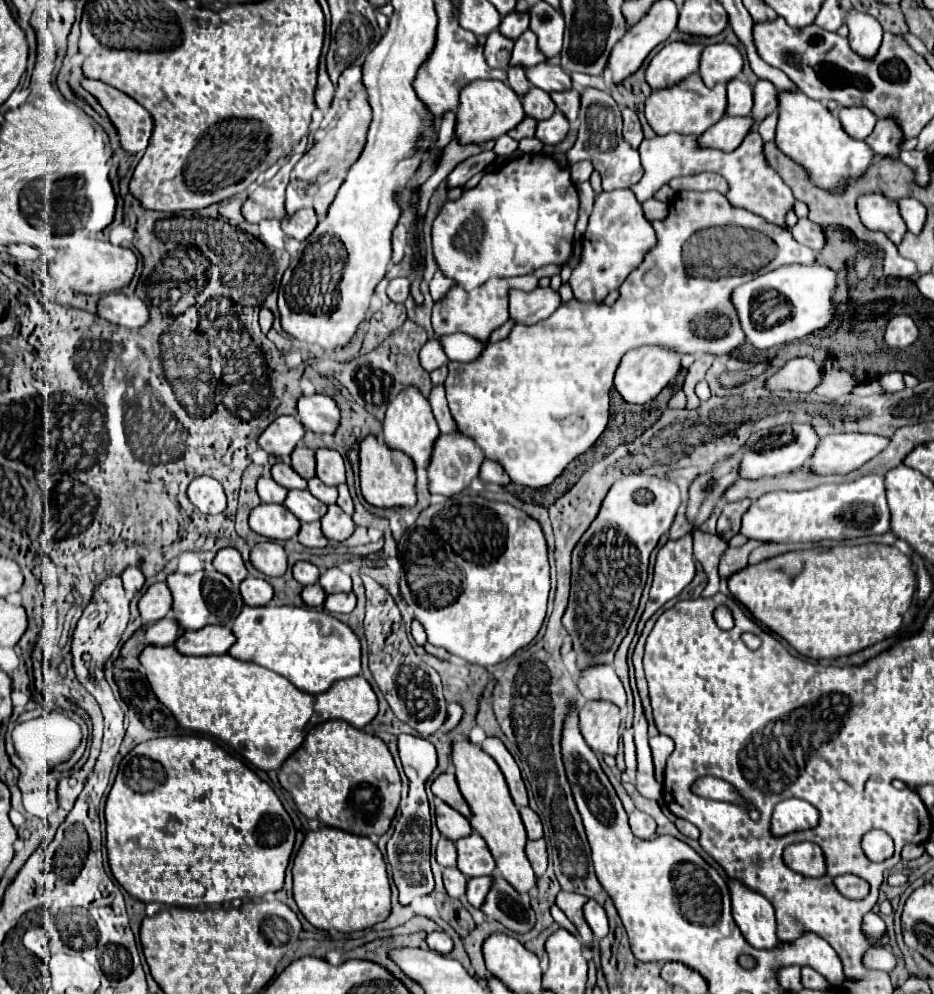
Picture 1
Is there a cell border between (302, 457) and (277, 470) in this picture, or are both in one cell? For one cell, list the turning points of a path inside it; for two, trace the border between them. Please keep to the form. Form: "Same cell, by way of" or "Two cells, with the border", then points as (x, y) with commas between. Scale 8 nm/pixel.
Two cells, with the border (289, 461), (294, 471), (307, 482)

